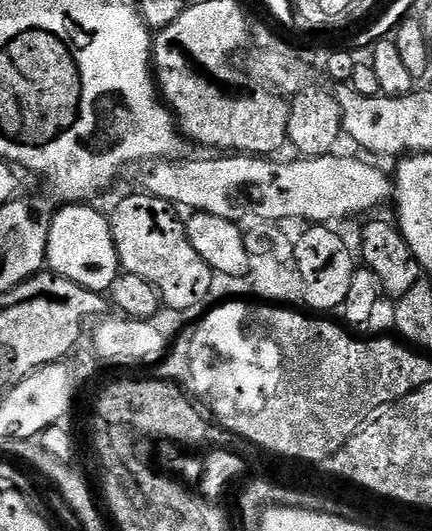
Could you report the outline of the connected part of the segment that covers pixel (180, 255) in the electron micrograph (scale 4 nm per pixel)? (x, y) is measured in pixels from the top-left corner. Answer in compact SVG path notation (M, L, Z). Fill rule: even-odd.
M137 193L120 199L115 204L114 211L109 211L108 214L112 240L116 244L118 253L119 267L125 273L148 280L148 284L152 284L152 288L156 288L156 292L162 297L163 307L171 306L174 310L190 310L193 306L200 305L209 296L210 289L214 286L214 281L216 281L214 271L208 264L204 264L204 260L200 260L196 248L192 248L186 235L185 225L180 218L178 222L177 216L174 215L177 213L172 209L170 203L165 202L162 198L157 198L155 194Z

